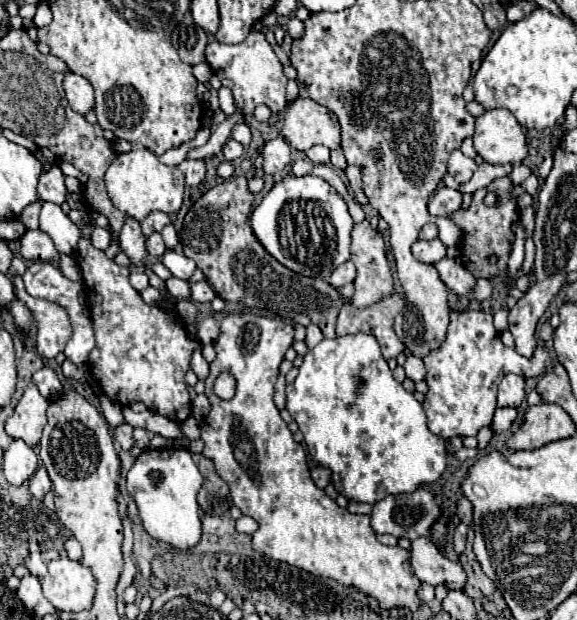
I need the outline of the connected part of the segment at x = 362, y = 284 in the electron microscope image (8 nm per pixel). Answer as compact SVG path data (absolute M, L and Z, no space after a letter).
M363 220L353 226L351 232L351 262L357 268L357 278L355 278L355 294L351 298L351 304L357 308L367 308L369 304L375 304L377 300L393 294L393 276L385 258L385 242L381 234L371 228L369 220Z

